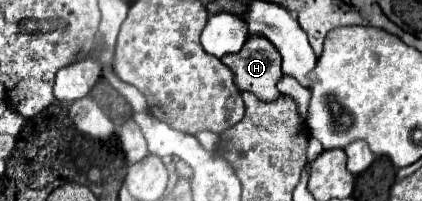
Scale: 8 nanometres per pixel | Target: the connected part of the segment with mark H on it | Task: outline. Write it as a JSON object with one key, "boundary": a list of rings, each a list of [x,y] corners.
{"boundary":[[[248,38],[240,52],[226,54],[220,58],[236,76],[236,86],[248,90],[266,102],[278,98],[276,82],[282,78],[282,58],[276,46],[270,46],[266,38]]]}

